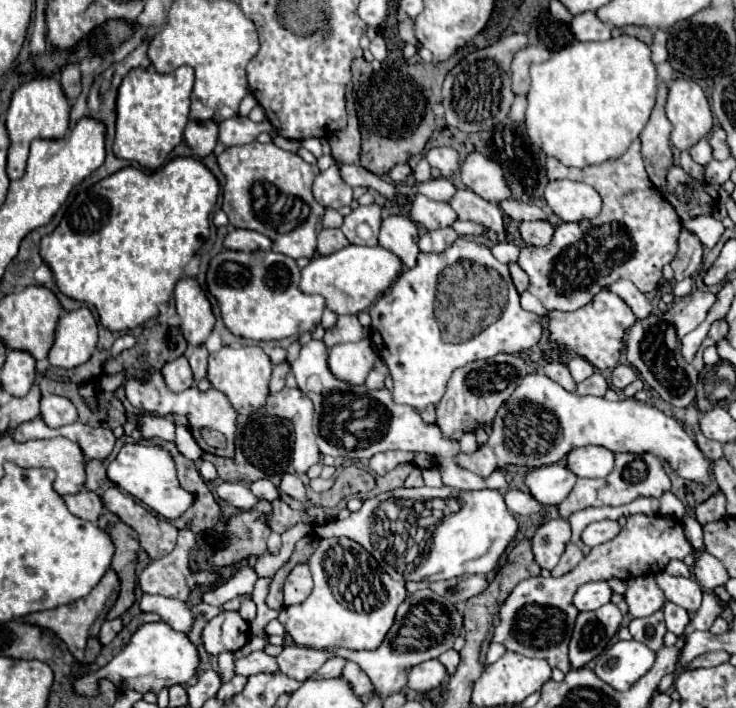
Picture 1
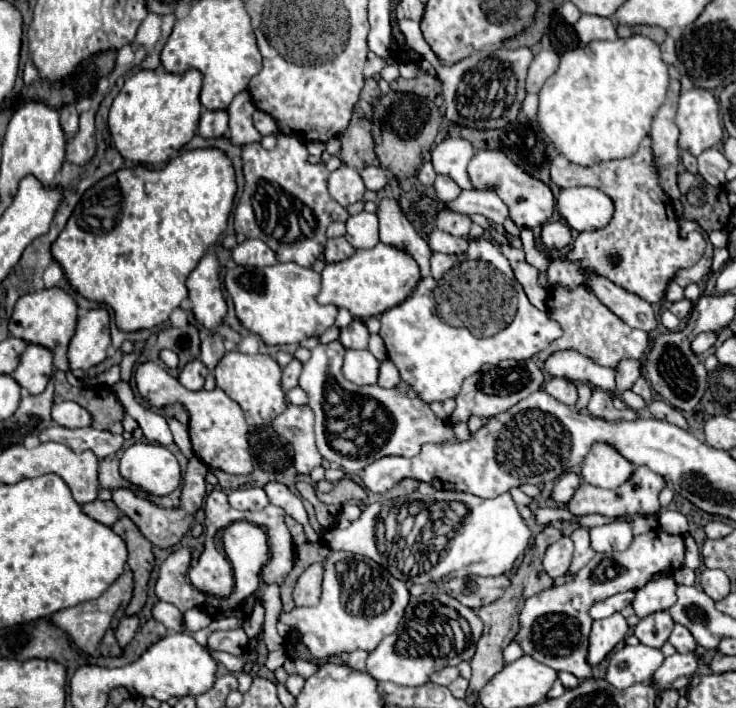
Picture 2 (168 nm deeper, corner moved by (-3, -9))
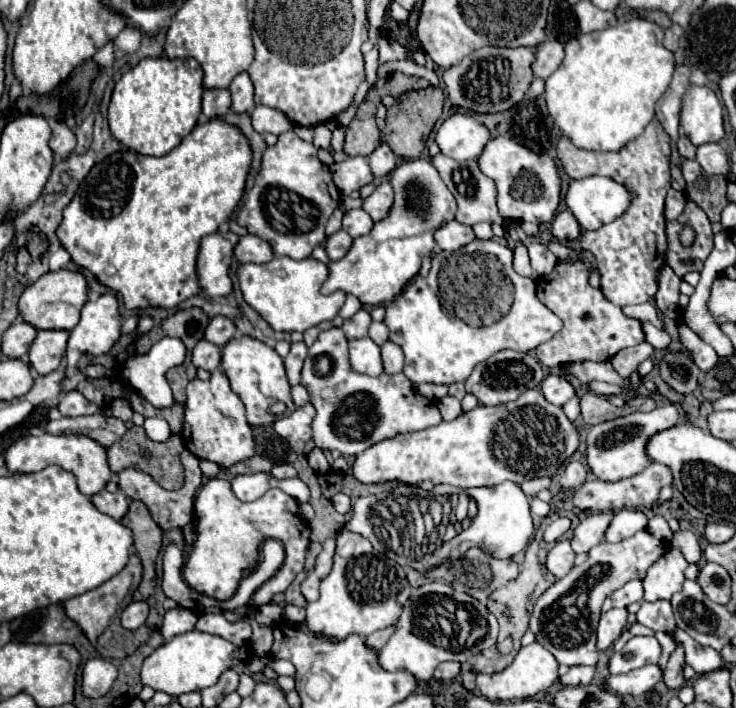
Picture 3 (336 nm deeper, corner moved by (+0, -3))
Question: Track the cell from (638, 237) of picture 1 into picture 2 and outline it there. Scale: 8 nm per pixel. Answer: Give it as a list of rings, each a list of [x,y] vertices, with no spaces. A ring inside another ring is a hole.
[[[649,138],[641,142],[637,154],[623,160],[601,162],[589,168],[575,166],[573,162],[567,162],[567,158],[555,156],[551,162],[551,182],[559,188],[597,188],[613,200],[615,212],[605,228],[579,232],[573,240],[573,246],[565,254],[549,260],[545,268],[545,290],[549,292],[555,288],[573,290],[577,286],[587,286],[587,272],[595,270],[599,276],[609,278],[613,284],[629,292],[635,292],[649,304],[657,304],[663,300],[665,288],[677,270],[693,266],[703,256],[705,240],[699,232],[691,232],[689,238],[679,236],[675,206],[659,186]]]

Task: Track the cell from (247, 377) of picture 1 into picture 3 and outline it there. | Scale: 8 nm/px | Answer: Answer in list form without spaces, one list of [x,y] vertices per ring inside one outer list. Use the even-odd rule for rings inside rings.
[[[236,336],[222,348],[222,370],[230,380],[232,390],[240,396],[240,400],[246,406],[248,424],[252,426],[266,426],[276,420],[276,416],[270,416],[266,408],[274,402],[284,402],[288,406],[288,412],[292,412],[296,406],[292,404],[290,384],[284,372],[284,362],[278,356],[278,352],[264,342],[252,338],[252,336]]]

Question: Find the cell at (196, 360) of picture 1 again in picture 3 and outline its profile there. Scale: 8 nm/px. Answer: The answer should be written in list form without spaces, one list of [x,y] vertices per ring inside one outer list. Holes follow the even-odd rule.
[[[216,316],[216,318],[212,318],[210,320],[210,324],[208,324],[208,328],[206,328],[206,340],[212,340],[214,344],[220,344],[220,346],[224,346],[228,340],[232,340],[234,336],[236,336],[236,324],[230,320],[230,318],[226,318],[226,316]]]

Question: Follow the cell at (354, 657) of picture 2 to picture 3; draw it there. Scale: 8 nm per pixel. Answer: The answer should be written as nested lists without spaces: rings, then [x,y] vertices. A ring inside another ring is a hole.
[[[394,626],[382,628],[382,630],[374,632],[374,634],[370,634],[370,636],[366,638],[366,644],[368,644],[368,646],[372,646],[374,650],[380,650],[380,648],[390,640],[390,636],[392,636],[392,634],[394,634]]]

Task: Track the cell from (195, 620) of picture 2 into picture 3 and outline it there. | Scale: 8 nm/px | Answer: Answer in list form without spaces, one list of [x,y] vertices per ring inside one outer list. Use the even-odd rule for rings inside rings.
[[[186,608],[168,610],[166,616],[164,616],[164,624],[162,624],[162,628],[160,628],[164,642],[170,642],[176,634],[190,632],[190,630],[194,628],[196,620],[198,620],[196,614],[194,614],[194,612],[188,612]]]

